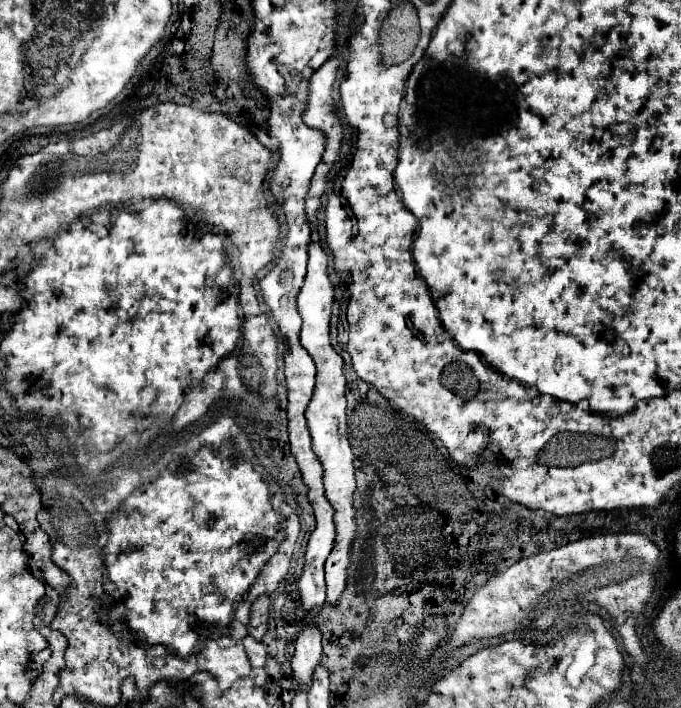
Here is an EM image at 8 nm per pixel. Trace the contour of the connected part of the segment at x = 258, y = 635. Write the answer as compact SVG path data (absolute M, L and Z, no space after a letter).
M261 595L253 603L253 607L251 607L251 621L249 621L247 629L249 629L249 635L255 637L257 641L261 641L265 631L269 629L269 597L267 595Z

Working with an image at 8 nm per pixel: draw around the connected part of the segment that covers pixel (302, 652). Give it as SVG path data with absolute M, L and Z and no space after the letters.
M307 627L299 633L295 643L295 655L291 659L293 665L293 681L301 687L309 687L313 679L313 671L321 665L321 631L317 627Z

